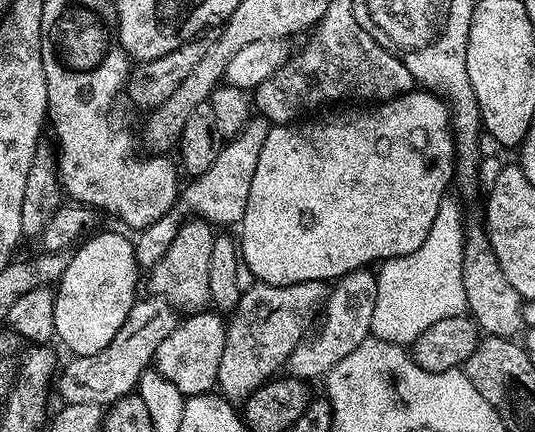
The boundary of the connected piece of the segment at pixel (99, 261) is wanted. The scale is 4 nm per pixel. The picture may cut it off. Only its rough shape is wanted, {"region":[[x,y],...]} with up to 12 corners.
{"region":[[92,234],[55,289],[56,338],[107,347],[137,300],[132,240]]}

